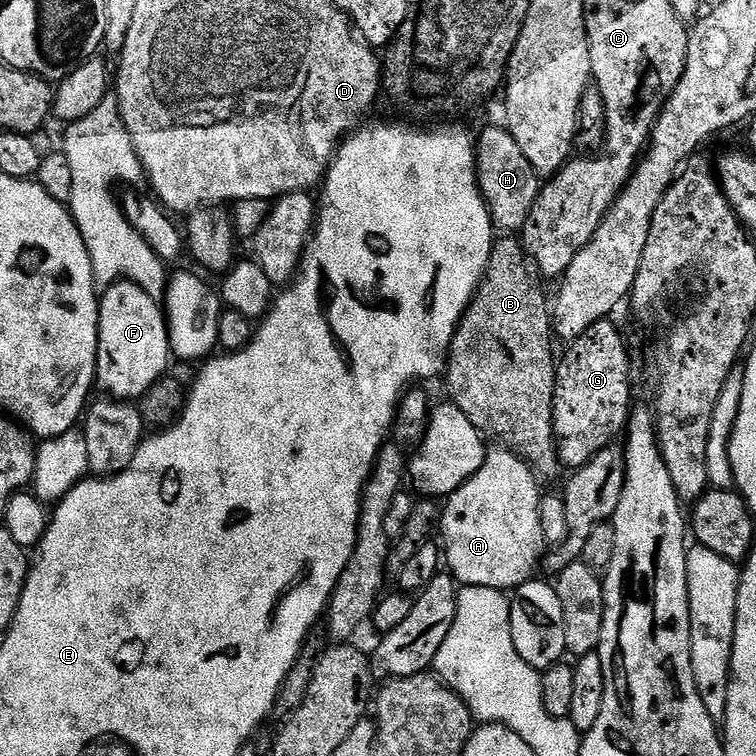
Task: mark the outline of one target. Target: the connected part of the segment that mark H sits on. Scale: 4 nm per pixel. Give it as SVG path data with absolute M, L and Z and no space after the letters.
M507 127L488 128L475 141L476 146L476 181L480 184L480 193L488 203L488 213L492 216L492 223L501 233L516 234L528 223L534 202L538 198L542 187L541 177L537 176L534 166L526 162L526 154L518 147L518 142L508 133Z

